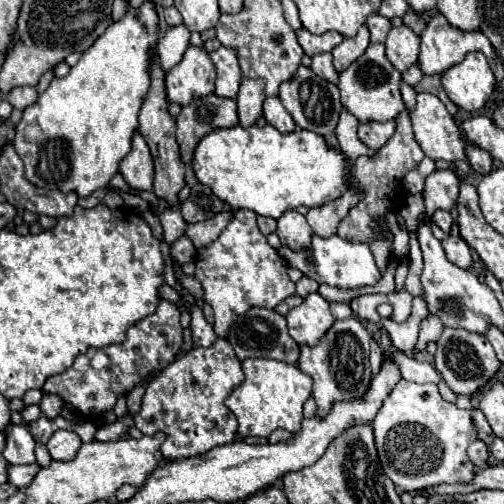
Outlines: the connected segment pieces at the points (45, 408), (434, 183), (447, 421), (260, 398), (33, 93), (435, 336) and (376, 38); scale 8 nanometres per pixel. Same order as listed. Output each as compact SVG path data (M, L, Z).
M43 394L43 400L41 400L39 408L41 408L43 416L47 416L49 420L53 420L53 418L57 418L61 414L63 400L59 396L55 396L55 394Z
M435 170L425 180L425 206L427 214L433 216L435 210L451 210L459 196L459 178L451 170Z
M399 380L383 400L375 420L375 444L383 472L393 484L409 494L423 492L439 484L469 484L475 476L467 456L467 446L477 438L469 410L447 404L437 384L417 384Z
M249 358L243 360L241 366L245 380L225 400L227 408L235 414L239 422L237 434L241 438L247 436L269 438L269 434L277 428L297 432L303 420L303 402L311 396L313 380L307 374L303 374L297 366L271 358Z
M19 86L19 88L13 88L13 90L7 94L7 100L11 102L13 108L25 110L27 106L35 104L35 100L37 100L37 90L35 90L33 86Z
M427 316L419 324L419 340L413 352L423 352L429 342L437 342L441 336L441 330L443 330L443 322L437 316Z
M371 14L367 18L367 24L365 24L371 32L371 42L385 42L387 38L387 32L391 30L391 22L389 18L383 18L379 14Z

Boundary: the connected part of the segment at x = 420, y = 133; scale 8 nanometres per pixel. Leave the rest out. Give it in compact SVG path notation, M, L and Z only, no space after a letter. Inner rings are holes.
M429 92L417 94L415 110L409 110L409 118L411 118L415 140L419 142L425 156L429 156L433 160L441 158L441 160L447 160L447 162L457 162L457 160L467 158L465 156L465 140L461 136L461 130L459 130L457 122L453 120L453 116L447 112L445 104L435 94L429 94Z

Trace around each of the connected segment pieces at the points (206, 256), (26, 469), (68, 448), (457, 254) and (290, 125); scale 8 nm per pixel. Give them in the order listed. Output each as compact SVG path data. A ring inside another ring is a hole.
M237 210L235 218L221 232L221 236L201 248L197 254L197 280L201 280L205 290L203 300L213 306L213 328L219 338L225 338L233 320L249 308L275 308L287 296L295 294L295 284L287 276L285 260L267 244L265 236L257 228L255 212L251 210Z
M27 464L27 466L9 466L7 468L7 476L9 476L9 482L15 484L15 486L27 486L31 484L33 476L37 474L39 466L37 464Z
M57 430L47 442L51 458L53 460L63 460L63 462L73 460L79 446L81 446L81 438L71 430Z
M447 236L441 244L443 244L445 256L451 264L455 264L459 268L471 268L471 264L473 264L471 250L461 236Z
M269 96L265 102L263 102L263 116L265 120L275 126L279 132L287 134L287 132L293 132L295 130L295 122L291 118L291 114L285 110L285 106L281 104L281 100L277 96Z

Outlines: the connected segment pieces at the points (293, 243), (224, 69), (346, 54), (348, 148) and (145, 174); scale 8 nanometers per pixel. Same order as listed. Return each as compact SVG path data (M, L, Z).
M289 210L277 220L277 234L283 246L295 252L307 250L311 246L311 236L313 236L311 226L307 224L305 216L299 214L297 210Z
M221 46L219 50L211 52L211 62L215 64L215 96L221 98L235 98L239 84L241 84L241 68L237 64L237 56L231 48Z
M365 26L359 28L355 38L343 38L339 46L333 48L333 66L337 72L343 72L351 62L355 62L369 46L369 32Z
M347 110L341 112L341 118L339 118L339 124L335 128L335 136L337 136L337 142L339 142L339 148L351 158L351 162L355 162L361 154L367 154L367 156L373 156L375 152L369 150L359 138L357 138L357 118L351 116Z
M139 132L133 134L131 152L121 160L119 172L127 180L127 184L135 190L151 190L153 188L153 160L147 142Z

